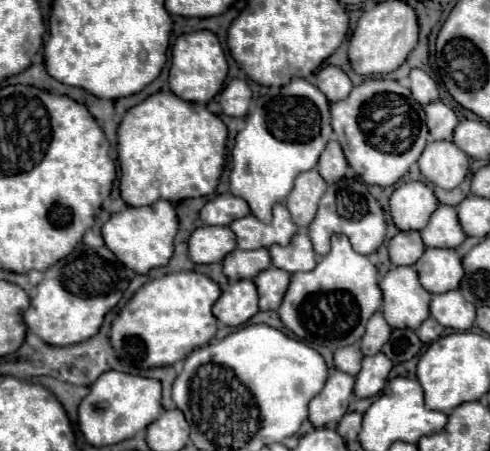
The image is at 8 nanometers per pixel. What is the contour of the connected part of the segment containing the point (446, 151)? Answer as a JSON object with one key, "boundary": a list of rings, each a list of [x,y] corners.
{"boundary":[[[453,141],[427,143],[419,157],[421,173],[441,189],[455,189],[469,173],[471,159]]]}

